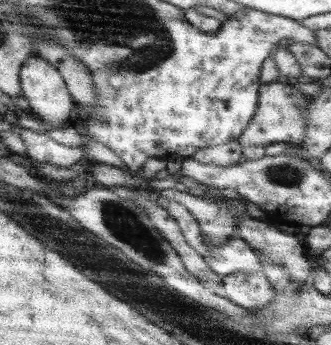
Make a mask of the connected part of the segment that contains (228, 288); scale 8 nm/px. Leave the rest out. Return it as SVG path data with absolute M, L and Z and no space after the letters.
M261 271L256 273L233 273L221 280L221 293L229 302L248 312L258 312L272 304L272 299L277 297L272 291L272 285L266 281Z

